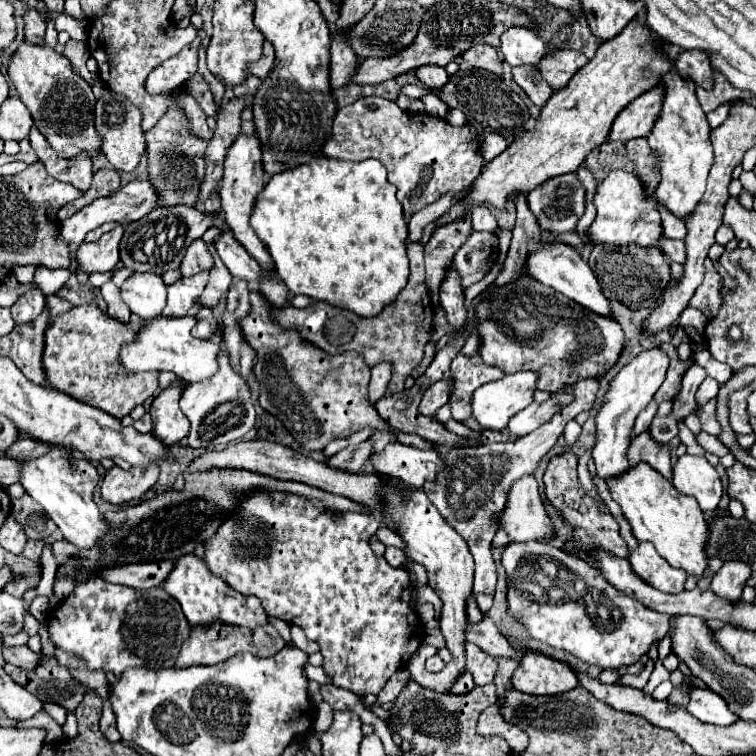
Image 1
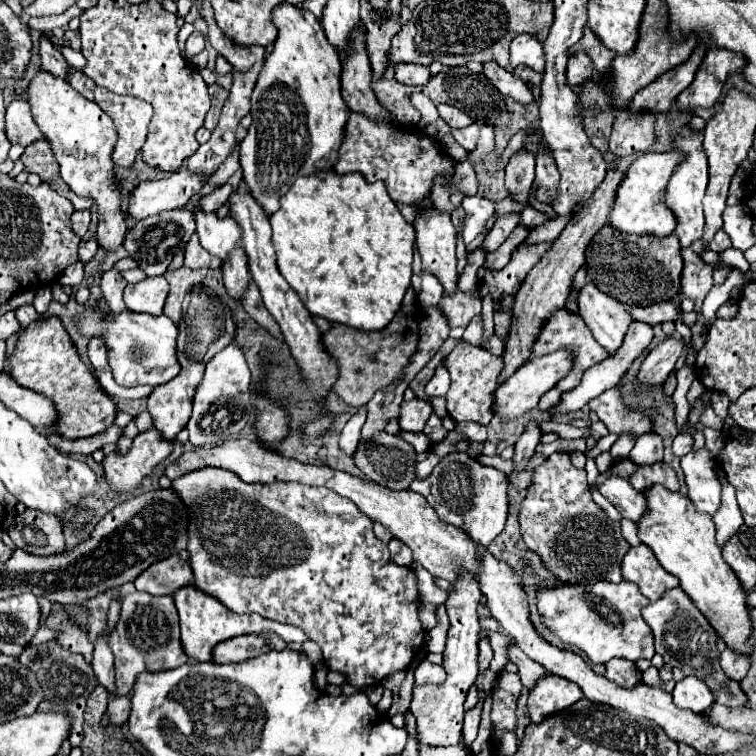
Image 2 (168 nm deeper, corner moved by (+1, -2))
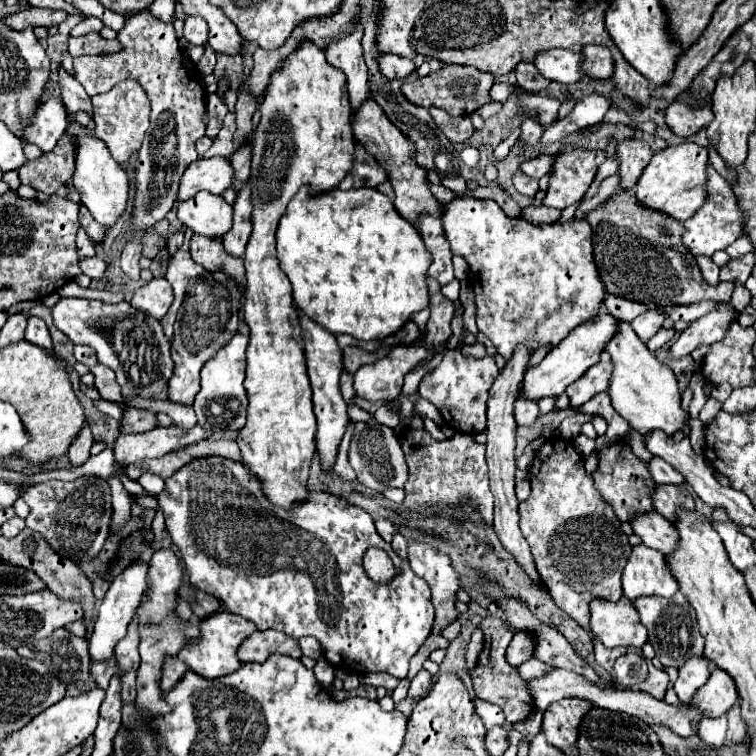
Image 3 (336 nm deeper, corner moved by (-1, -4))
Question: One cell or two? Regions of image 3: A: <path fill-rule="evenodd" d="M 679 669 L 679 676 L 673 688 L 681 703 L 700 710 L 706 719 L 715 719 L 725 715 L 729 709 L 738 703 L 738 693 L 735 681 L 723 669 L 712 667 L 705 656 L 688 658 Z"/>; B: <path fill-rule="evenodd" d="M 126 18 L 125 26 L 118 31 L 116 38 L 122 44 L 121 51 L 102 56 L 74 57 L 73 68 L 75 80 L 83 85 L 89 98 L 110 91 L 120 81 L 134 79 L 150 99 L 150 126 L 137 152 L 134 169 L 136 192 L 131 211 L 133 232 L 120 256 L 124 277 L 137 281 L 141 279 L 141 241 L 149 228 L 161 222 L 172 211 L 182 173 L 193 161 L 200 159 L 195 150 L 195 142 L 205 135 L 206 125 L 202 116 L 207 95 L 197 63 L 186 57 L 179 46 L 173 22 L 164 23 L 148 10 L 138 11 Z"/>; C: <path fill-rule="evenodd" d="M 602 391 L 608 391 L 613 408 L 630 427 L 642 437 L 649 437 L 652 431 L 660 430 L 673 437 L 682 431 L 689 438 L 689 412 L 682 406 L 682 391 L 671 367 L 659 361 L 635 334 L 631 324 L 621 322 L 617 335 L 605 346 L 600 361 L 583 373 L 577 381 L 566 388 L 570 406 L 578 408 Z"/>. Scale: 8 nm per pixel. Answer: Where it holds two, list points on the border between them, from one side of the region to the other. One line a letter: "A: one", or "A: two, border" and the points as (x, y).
A: two, border (711, 666), (708, 678), (687, 705)
B: one
C: two, border (604, 352), (610, 357), (613, 365), (609, 377), (608, 390)

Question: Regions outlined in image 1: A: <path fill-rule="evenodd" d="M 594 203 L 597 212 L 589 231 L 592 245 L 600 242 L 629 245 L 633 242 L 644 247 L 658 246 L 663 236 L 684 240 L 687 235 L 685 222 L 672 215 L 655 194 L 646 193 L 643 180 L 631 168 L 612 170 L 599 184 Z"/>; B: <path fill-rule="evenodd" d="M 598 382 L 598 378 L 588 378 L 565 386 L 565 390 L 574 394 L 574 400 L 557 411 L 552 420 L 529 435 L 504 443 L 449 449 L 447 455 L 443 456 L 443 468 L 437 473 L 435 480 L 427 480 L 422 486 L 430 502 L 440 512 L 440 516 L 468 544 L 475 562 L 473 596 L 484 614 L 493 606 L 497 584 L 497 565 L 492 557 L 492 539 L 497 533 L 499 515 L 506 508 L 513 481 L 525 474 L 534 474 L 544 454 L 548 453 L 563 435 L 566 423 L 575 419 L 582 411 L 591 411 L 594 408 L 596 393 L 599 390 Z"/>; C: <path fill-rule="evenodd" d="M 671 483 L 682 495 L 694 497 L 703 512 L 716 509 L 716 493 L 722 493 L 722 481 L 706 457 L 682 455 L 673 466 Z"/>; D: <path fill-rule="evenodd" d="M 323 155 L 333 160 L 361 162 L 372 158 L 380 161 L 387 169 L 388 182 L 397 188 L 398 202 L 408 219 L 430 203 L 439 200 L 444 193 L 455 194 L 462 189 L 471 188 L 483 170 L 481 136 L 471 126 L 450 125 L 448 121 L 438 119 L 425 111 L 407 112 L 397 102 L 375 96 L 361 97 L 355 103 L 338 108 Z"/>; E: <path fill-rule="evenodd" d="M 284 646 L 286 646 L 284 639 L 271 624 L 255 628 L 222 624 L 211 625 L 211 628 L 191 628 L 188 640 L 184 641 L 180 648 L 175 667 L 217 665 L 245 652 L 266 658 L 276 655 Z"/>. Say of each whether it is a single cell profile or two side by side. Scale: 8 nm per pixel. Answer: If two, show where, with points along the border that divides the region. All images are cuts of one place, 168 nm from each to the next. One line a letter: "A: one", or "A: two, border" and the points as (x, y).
A: two, border (659, 202), (657, 204), (657, 212), (661, 220), (663, 235)
B: one
C: one
D: one
E: one

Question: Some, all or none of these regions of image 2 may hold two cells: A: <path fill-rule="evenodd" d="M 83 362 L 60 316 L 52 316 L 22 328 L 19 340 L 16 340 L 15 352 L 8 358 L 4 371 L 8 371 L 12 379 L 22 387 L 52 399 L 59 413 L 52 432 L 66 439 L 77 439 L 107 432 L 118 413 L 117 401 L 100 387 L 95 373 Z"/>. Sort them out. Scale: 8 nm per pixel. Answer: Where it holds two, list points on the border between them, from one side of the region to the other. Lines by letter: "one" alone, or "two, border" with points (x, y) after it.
A: one

